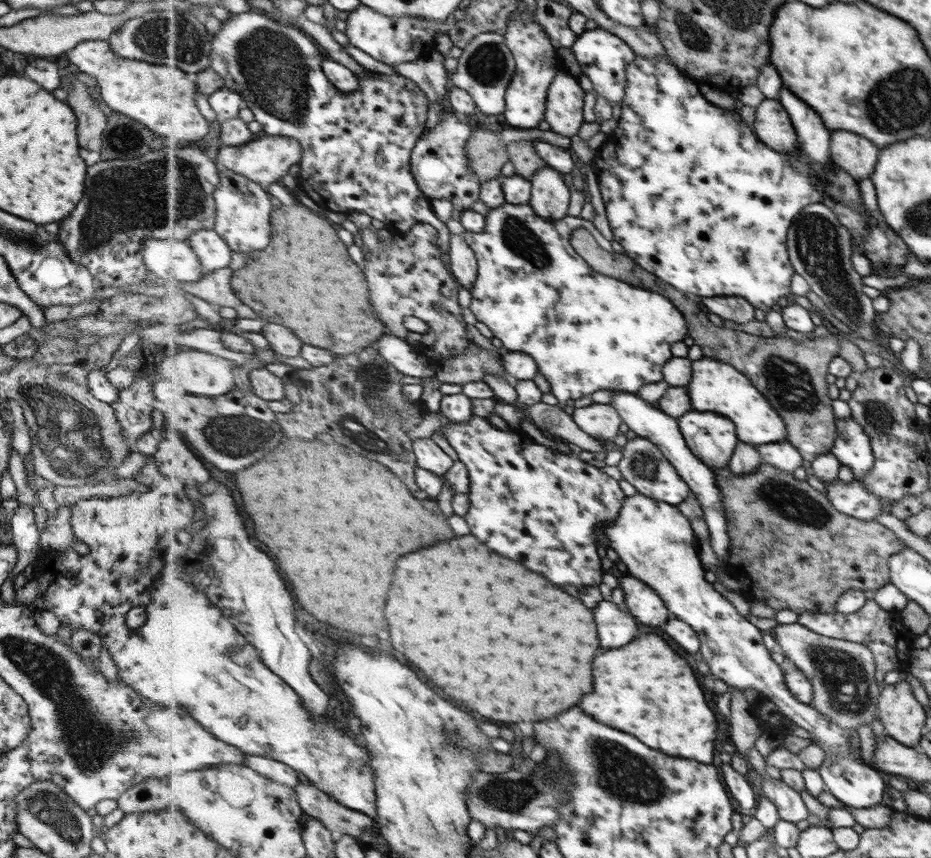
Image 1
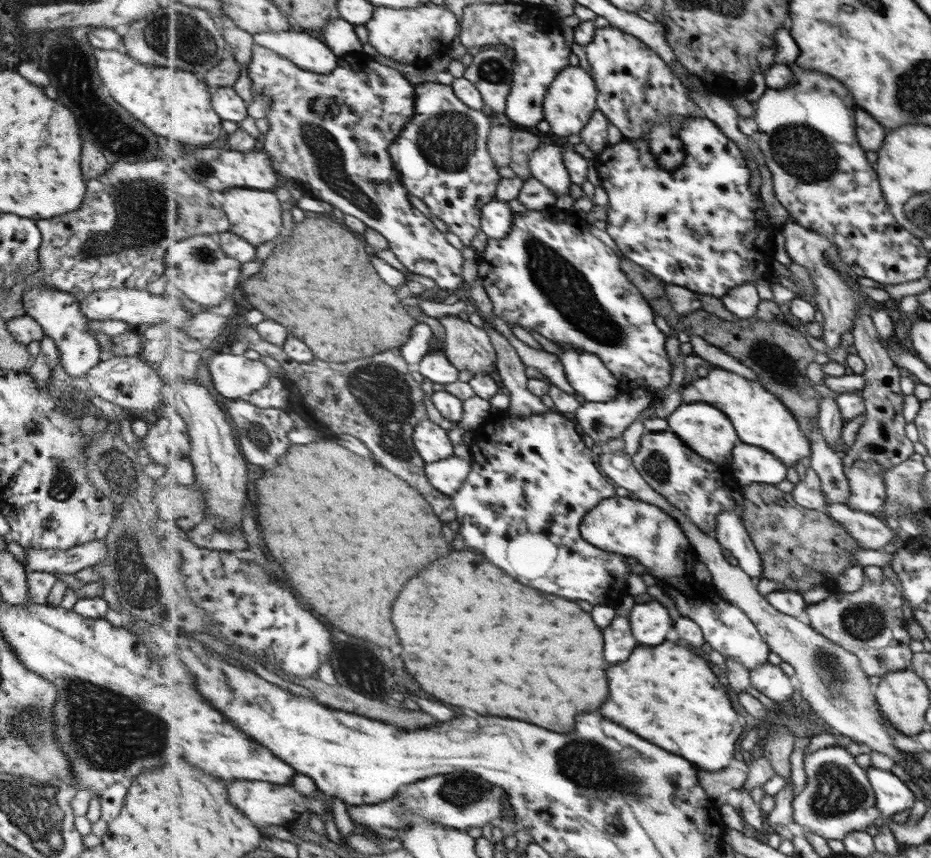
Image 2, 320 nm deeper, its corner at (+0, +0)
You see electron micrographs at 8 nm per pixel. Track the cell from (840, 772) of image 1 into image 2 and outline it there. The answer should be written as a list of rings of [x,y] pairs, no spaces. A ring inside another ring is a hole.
[[[871,766],[866,769],[866,777],[875,796],[875,808],[879,810],[880,822],[891,821],[895,812],[903,816],[903,810],[909,811],[914,807],[915,800],[909,787],[901,782],[901,778],[895,778],[891,770],[883,772]]]

